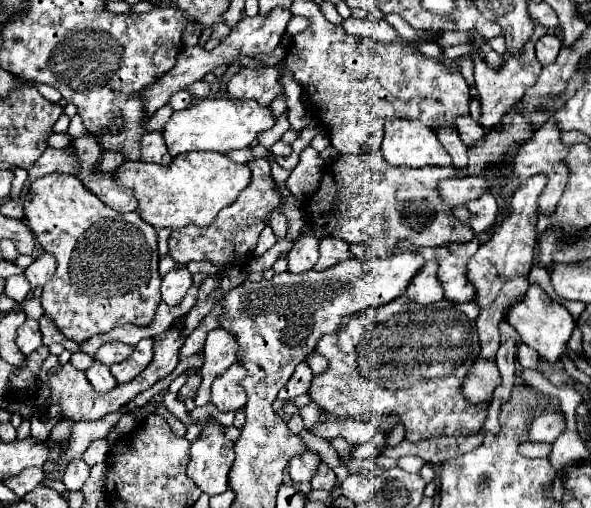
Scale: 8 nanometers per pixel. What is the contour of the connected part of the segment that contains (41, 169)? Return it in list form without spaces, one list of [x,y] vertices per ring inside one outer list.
[[[47,148],[43,152],[43,156],[27,170],[27,180],[23,190],[29,192],[31,180],[39,178],[39,176],[47,176],[51,172],[63,172],[63,174],[73,174],[79,168],[77,164],[77,154],[73,150],[55,150],[55,148]]]

